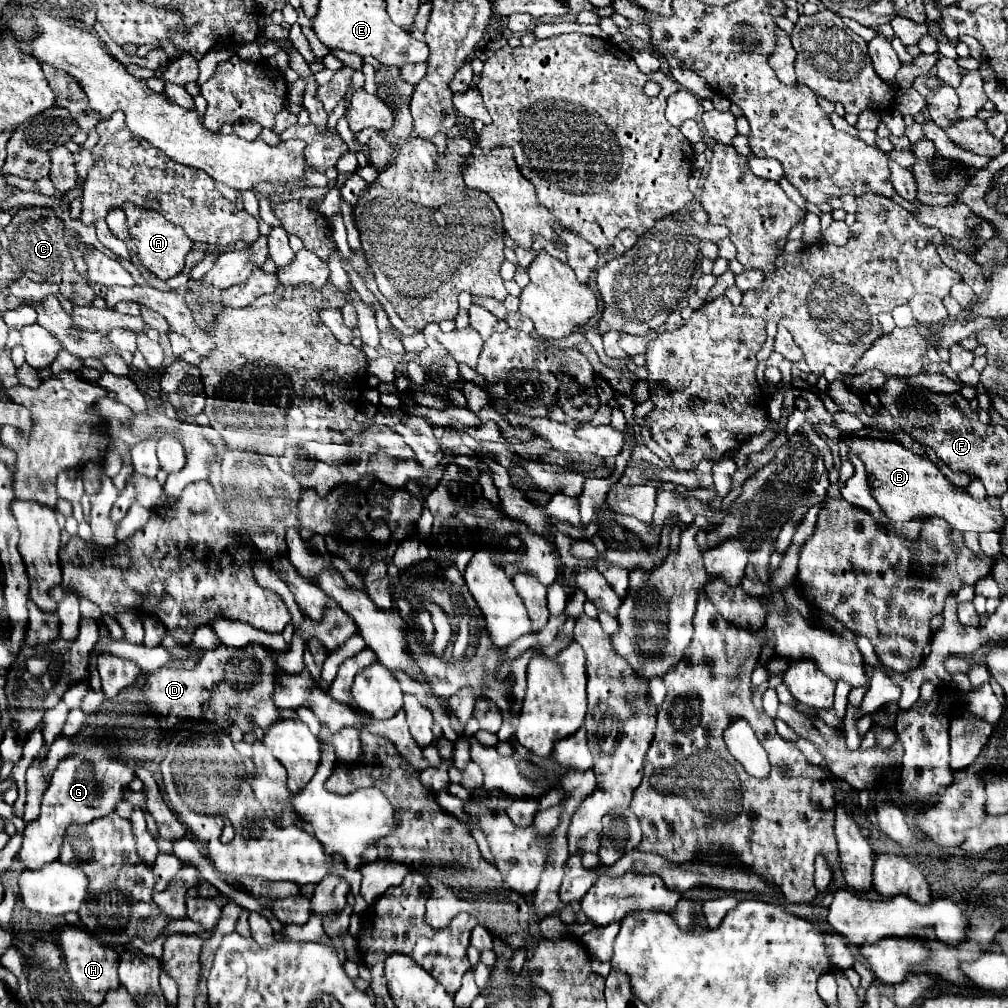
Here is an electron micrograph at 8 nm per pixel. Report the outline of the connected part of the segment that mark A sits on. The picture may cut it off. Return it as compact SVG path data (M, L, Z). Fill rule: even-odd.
M124 203L122 211L128 217L130 237L134 243L134 251L138 253L140 263L160 279L170 279L184 269L184 257L192 251L192 241L182 231L182 227L172 225L168 219L158 215L156 211L142 211L142 207L134 207L132 203Z

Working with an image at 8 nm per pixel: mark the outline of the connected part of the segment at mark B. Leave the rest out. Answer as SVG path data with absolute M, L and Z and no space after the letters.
M854 435L854 439L846 439L848 441L848 447L864 461L866 465L866 471L868 475L874 477L874 487L872 487L872 495L874 499L880 503L880 507L884 509L884 513L894 519L894 521L912 521L916 519L918 515L922 517L942 517L946 519L954 529L958 531L976 531L976 533L982 533L982 531L1002 531L1004 525L1006 525L1006 517L1002 511L994 509L990 505L990 495L986 495L982 501L980 499L974 499L968 489L964 487L958 487L954 485L940 469L938 465L934 465L928 457L920 457L916 453L912 453L910 449L906 449L902 443L896 443L896 441L882 441L882 439L874 439L874 437L858 437Z

